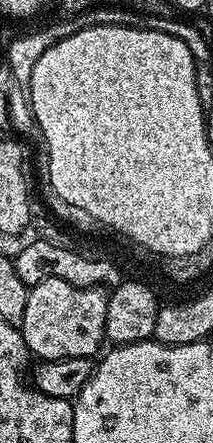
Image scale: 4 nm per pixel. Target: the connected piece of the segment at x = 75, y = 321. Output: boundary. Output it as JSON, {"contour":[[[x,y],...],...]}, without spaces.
{"contour":[[[59,277],[39,281],[39,285],[29,288],[27,309],[23,309],[23,321],[19,324],[19,330],[23,341],[29,347],[30,356],[41,361],[47,359],[70,359],[71,357],[88,359],[96,356],[102,350],[101,343],[106,342],[105,322],[107,321],[108,300],[109,296],[102,288],[76,287]]]}

